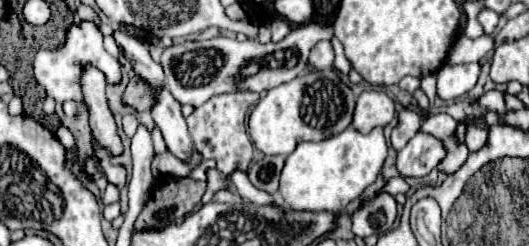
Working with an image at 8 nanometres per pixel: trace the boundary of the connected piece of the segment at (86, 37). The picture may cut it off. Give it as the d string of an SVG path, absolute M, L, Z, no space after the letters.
M81 22L79 28L73 24L67 32L67 44L63 48L59 48L59 50L39 50L35 54L33 70L35 70L35 78L37 78L39 86L43 86L47 96L51 96L55 102L61 104L65 100L75 100L77 104L83 104L83 94L81 94L79 80L81 80L81 72L83 72L85 64L91 64L97 70L101 70L105 74L107 84L119 84L121 82L119 60L115 60L103 48L103 36L95 28L93 22Z

